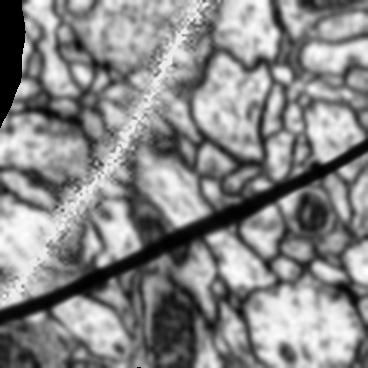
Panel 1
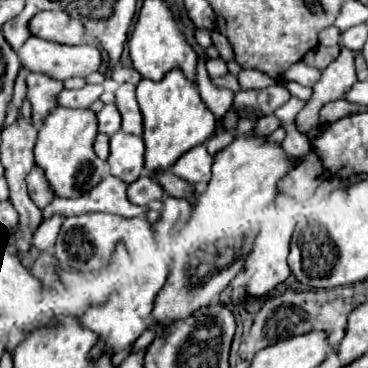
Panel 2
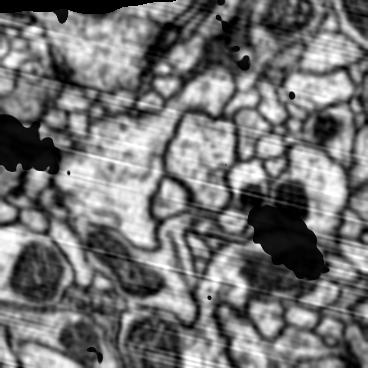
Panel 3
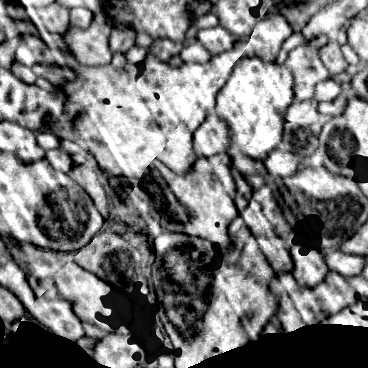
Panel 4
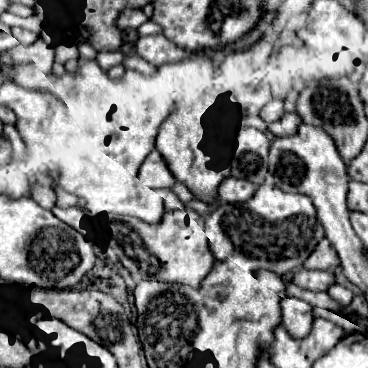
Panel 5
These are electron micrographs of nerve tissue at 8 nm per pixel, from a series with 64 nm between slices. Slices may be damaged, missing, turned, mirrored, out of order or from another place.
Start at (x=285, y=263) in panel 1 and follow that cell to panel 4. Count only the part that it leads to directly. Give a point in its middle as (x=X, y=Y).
(x=339, y=262)

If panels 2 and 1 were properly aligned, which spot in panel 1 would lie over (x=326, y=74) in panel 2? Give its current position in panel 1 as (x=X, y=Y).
(x=69, y=70)

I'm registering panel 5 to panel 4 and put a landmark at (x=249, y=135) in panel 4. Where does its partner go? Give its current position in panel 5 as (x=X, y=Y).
(x=197, y=163)

